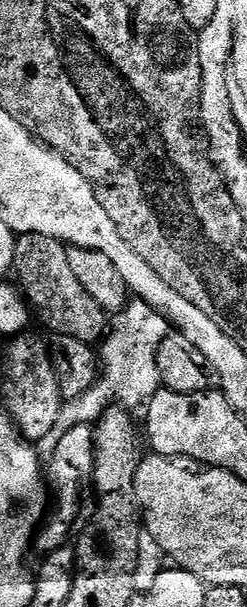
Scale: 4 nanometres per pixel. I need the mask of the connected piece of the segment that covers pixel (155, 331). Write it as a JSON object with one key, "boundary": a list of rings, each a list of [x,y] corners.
{"boundary":[[[143,303],[128,304],[115,314],[114,321],[117,329],[107,330],[102,341],[104,350],[101,348],[98,353],[102,372],[96,384],[78,399],[61,404],[56,428],[52,429],[42,442],[45,454],[52,454],[54,447],[58,447],[58,439],[62,439],[62,435],[75,425],[92,425],[99,421],[113,403],[124,407],[140,404],[143,406],[151,401],[155,393],[160,392],[162,386],[158,375],[158,347],[162,339],[168,337],[170,322],[157,309]]]}

